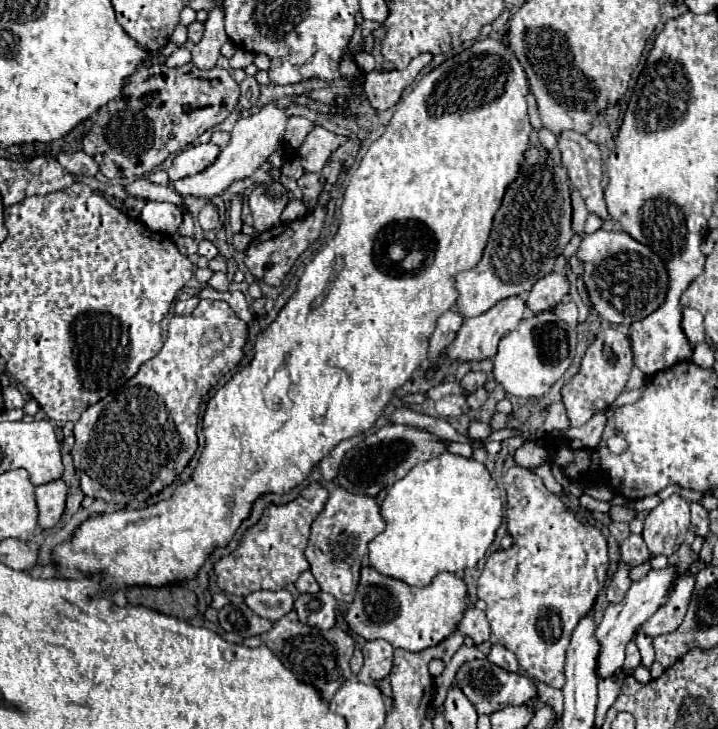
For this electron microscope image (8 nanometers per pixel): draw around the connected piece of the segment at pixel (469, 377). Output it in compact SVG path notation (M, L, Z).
M479 370L477 372L467 372L461 380L463 388L467 388L469 392L475 392L479 386L485 386L485 382L487 382L487 374L479 372Z

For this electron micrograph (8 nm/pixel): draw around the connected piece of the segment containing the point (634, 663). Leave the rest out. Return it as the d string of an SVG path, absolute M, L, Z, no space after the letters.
M631 640L631 642L627 644L627 658L625 658L623 668L637 668L639 664L641 664L641 656L639 656L639 652L637 652L635 642Z

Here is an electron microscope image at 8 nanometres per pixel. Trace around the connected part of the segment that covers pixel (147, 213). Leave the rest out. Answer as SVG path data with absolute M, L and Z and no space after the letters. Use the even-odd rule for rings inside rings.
M147 202L141 210L141 222L153 232L161 232L173 236L181 224L183 212L167 202Z

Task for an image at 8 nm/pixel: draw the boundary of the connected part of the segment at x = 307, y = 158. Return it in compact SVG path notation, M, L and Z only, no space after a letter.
M315 126L307 140L299 146L299 160L307 172L321 172L329 160L329 156L347 142L347 136L333 134L321 126Z

